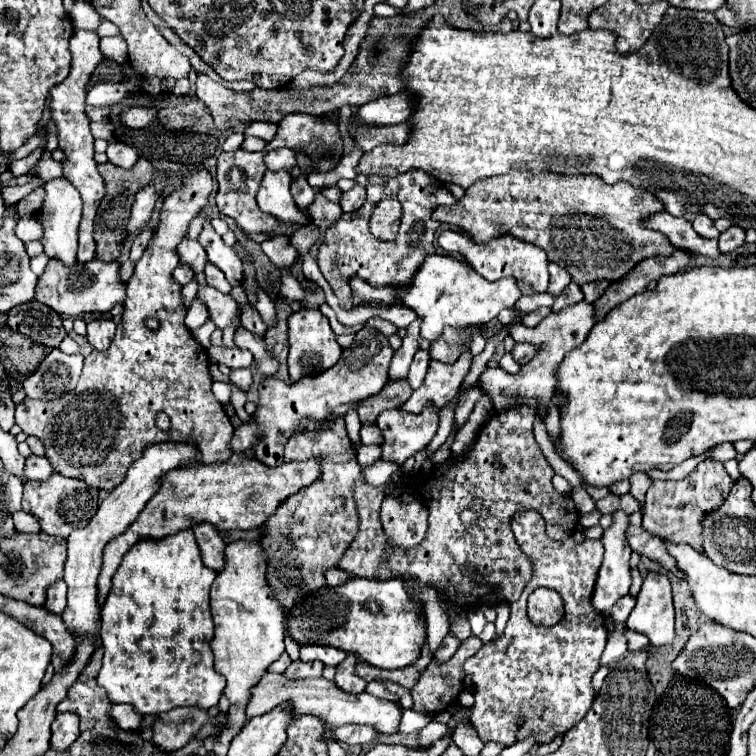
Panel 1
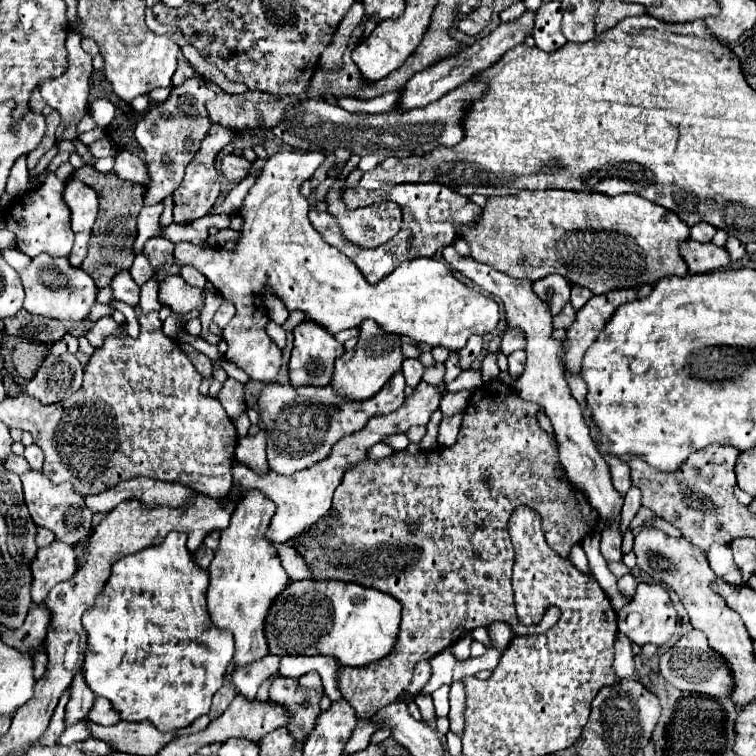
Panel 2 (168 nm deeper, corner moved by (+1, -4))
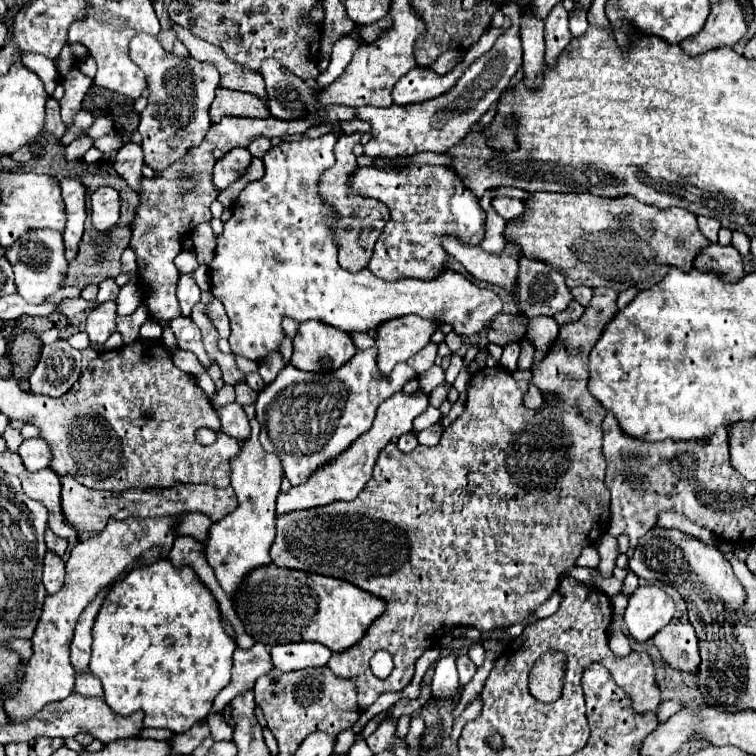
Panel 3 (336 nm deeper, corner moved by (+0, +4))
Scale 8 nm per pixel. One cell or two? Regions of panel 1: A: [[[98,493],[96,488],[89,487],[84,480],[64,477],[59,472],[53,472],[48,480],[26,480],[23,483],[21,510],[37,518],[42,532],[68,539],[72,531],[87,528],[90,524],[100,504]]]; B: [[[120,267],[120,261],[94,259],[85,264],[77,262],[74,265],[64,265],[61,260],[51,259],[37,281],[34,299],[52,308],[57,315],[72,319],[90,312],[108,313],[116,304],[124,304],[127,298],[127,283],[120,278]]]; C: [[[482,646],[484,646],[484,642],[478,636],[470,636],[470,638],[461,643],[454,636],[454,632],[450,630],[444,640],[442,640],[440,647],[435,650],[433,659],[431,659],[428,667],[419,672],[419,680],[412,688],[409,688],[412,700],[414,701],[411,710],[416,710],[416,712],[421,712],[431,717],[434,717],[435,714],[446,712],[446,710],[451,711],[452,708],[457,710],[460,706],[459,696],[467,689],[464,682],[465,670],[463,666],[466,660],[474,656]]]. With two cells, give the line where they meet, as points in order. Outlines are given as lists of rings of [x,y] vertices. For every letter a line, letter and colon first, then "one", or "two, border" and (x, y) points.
A: one
B: one
C: two, border (461, 643), (456, 651), (447, 659), (433, 659)

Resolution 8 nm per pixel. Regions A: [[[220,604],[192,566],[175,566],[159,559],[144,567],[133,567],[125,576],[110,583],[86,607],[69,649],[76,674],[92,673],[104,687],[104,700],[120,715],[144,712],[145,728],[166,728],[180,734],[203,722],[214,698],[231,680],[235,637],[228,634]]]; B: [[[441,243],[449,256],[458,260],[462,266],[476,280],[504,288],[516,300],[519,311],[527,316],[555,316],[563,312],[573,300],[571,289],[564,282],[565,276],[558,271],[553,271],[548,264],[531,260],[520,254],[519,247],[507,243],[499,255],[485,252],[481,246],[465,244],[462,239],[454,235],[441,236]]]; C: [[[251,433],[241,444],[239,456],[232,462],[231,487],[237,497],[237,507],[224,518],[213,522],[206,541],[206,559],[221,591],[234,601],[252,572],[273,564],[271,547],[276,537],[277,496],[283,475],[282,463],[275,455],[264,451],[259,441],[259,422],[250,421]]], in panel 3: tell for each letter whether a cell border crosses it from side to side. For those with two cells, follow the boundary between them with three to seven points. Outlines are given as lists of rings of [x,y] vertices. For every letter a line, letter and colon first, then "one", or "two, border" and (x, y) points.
A: two, border (112, 583), (92, 620), (90, 629), (92, 640), (88, 664), (90, 671)
B: two, border (520, 254), (517, 257), (516, 299)
C: one

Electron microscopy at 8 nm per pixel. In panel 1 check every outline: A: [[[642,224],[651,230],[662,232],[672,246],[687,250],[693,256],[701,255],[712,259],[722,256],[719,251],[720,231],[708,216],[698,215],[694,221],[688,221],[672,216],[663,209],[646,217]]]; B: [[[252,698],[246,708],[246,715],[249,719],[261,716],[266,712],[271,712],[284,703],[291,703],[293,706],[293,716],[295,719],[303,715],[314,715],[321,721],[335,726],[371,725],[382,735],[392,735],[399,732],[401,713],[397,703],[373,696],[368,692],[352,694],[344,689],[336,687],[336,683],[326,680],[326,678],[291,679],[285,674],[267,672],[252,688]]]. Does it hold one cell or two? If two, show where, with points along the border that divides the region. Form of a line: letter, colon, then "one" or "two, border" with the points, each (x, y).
A: two, border (691, 221), (691, 226), (700, 235), (706, 238), (718, 239)
B: one

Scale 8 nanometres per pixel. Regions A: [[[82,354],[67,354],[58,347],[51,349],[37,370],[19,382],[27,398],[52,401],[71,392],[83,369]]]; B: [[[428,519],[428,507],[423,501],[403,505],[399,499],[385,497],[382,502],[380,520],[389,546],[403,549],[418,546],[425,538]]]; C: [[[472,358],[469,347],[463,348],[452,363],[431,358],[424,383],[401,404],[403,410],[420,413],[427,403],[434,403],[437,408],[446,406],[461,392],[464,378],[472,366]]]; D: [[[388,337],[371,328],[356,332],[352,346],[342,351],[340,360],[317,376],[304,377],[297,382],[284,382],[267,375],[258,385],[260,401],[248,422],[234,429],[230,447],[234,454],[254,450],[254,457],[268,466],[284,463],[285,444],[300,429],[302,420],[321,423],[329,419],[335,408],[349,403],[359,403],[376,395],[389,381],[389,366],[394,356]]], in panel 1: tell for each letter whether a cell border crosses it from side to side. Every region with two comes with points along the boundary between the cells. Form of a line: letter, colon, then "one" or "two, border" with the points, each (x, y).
A: one
B: one
C: one
D: one

